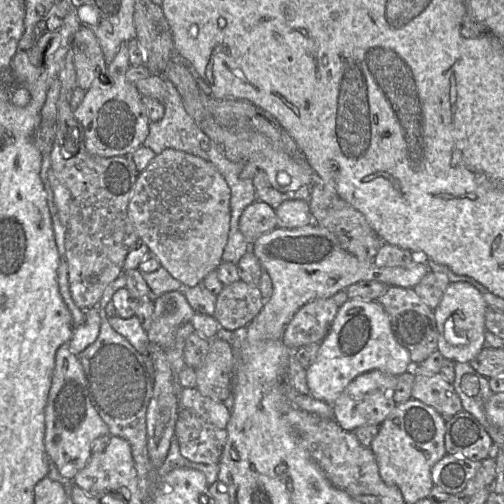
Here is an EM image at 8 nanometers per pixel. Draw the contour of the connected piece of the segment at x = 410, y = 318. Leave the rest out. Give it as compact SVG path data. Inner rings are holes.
M390 286L377 301L389 316L393 333L410 352L412 363L420 364L438 348L438 330L434 311L425 304L413 288Z

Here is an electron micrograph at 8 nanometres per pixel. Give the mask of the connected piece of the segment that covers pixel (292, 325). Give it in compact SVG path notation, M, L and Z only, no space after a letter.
M332 297L319 298L304 304L287 324L282 335L283 343L291 350L311 343L321 343L338 309Z

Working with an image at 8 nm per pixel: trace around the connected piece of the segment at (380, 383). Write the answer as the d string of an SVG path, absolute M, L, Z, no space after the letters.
M371 370L358 375L332 404L334 419L346 431L353 431L365 425L380 426L397 405L394 400L396 377L380 370Z

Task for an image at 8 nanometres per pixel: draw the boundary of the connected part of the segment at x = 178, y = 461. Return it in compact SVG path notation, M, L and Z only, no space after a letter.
M120 275L105 288L97 306L94 306L98 308L101 318L98 337L77 356L87 379L90 401L108 426L109 434L121 437L130 444L139 490L145 500L148 490L151 491L153 499L153 491L159 483L159 478L176 468L189 468L190 461L181 455L178 440L174 435L162 465L157 470L152 470L147 449L146 413L154 391L154 367L148 355L139 353L125 337L112 328L105 310L113 294L124 288L125 284L125 276Z

